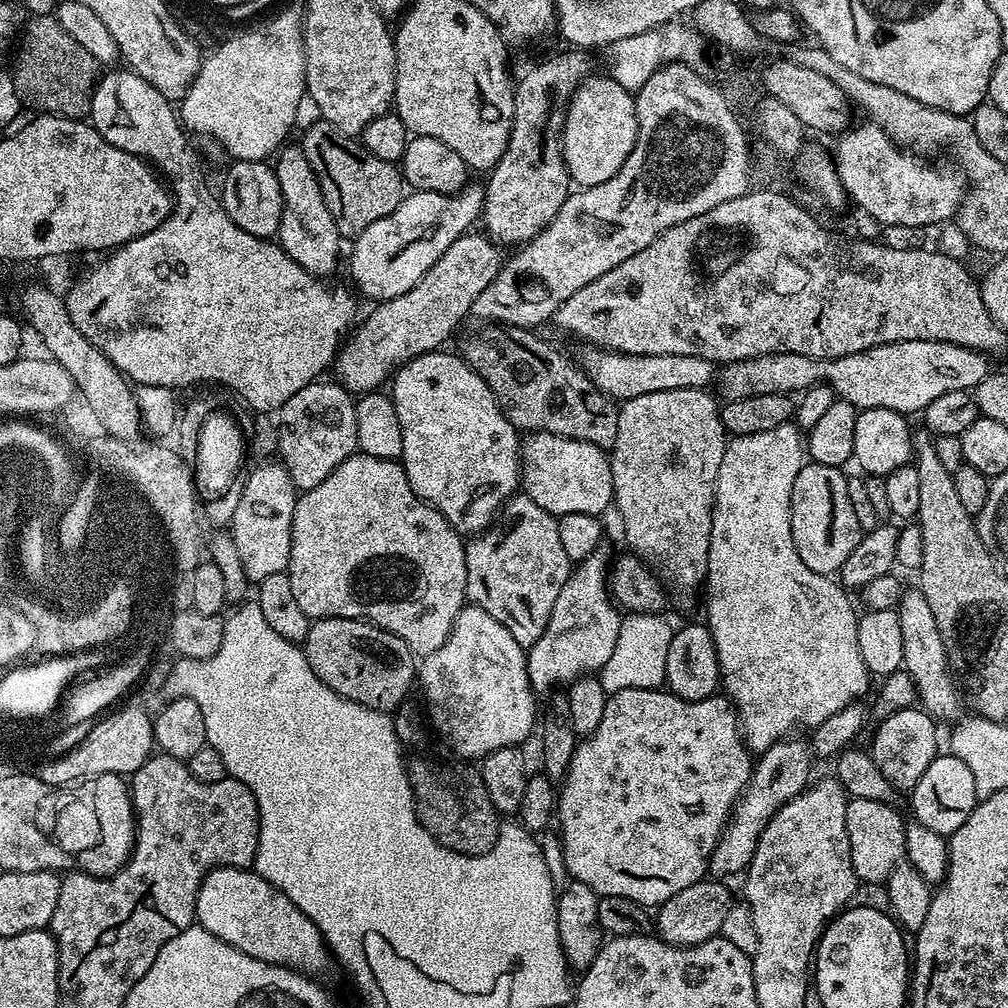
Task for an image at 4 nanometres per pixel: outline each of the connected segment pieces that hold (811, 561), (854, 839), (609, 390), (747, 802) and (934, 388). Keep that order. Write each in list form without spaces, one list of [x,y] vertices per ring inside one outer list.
[[[805,463],[798,478],[794,478],[790,526],[798,558],[802,558],[810,570],[824,576],[839,573],[842,562],[850,558],[862,535],[858,517],[854,515],[854,502],[850,502],[848,476],[834,466]]]
[[[870,798],[849,799],[846,806],[846,832],[850,838],[850,860],[856,871],[857,881],[883,885],[888,876],[905,859],[906,820],[900,817],[899,807],[886,802],[870,802]]]
[[[595,346],[587,349],[582,367],[598,390],[617,402],[638,398],[638,394],[658,394],[658,390],[694,390],[707,389],[708,383],[715,381],[718,368],[713,361],[698,358],[694,354],[622,354],[609,352]]]
[[[797,738],[779,740],[774,746],[759,753],[754,764],[752,779],[749,780],[744,793],[732,807],[732,815],[720,833],[720,840],[714,846],[712,857],[708,860],[708,872],[716,878],[728,878],[743,873],[748,863],[754,858],[754,850],[758,846],[758,838],[762,830],[774,818],[774,814],[786,802],[790,802],[799,792],[803,792],[810,783],[808,775],[812,772],[813,753],[809,745]]]
[[[899,340],[836,359],[814,359],[804,354],[775,352],[755,356],[754,359],[734,360],[725,365],[718,376],[719,395],[725,401],[772,393],[788,396],[825,383],[831,386],[839,399],[850,402],[861,411],[885,408],[905,414],[920,414],[941,394],[976,389],[978,382],[989,374],[988,360],[985,353],[975,352],[966,346],[929,340]]]

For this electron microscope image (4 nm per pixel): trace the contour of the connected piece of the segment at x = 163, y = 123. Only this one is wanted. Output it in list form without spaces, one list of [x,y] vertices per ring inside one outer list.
[[[108,70],[108,72],[99,77],[96,88],[92,92],[92,111],[90,113],[90,123],[93,128],[96,129],[97,134],[102,137],[106,142],[111,144],[119,144],[122,150],[126,150],[130,154],[139,156],[145,161],[153,162],[152,160],[192,160],[196,156],[196,152],[192,149],[192,144],[188,139],[190,139],[189,133],[186,131],[179,115],[177,109],[174,107],[173,101],[167,100],[162,93],[158,90],[154,90],[154,86],[148,80],[143,80],[140,75],[131,70],[123,70],[124,72],[112,72],[116,70]]]

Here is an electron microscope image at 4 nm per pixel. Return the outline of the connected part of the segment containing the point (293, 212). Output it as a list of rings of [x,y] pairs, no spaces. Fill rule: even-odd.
[[[281,147],[274,156],[276,177],[284,203],[278,243],[285,254],[294,258],[294,262],[298,262],[298,266],[302,266],[309,274],[317,278],[328,278],[340,264],[342,237],[334,214],[330,214],[326,206],[326,198],[322,198],[322,186],[318,186],[318,178],[314,170],[310,170],[310,162],[306,162],[303,147],[288,147]]]

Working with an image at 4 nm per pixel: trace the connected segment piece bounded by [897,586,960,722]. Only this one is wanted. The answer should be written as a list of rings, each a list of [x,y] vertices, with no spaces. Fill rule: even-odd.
[[[912,586],[903,593],[897,609],[901,623],[903,669],[915,684],[917,699],[933,719],[942,721],[957,719],[960,710],[957,683],[953,682],[948,656],[942,636],[936,624],[936,618],[930,611],[930,602],[921,594],[919,587]]]

